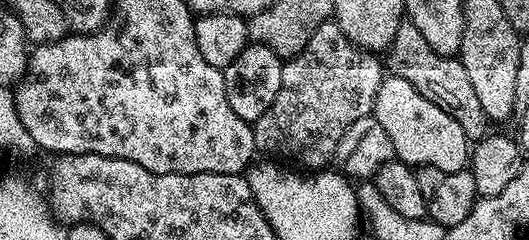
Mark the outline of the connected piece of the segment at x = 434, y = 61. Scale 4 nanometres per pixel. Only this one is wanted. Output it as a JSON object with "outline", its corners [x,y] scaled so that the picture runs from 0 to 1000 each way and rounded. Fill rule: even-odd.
{"outline":[[[766,88],[752,104],[745,171],[733,192],[730,242],[730,279],[739,308],[760,321],[760,338],[775,338],[775,354],[783,354],[783,371],[790,371],[790,388],[798,388],[805,421],[820,421],[820,438],[828,438],[836,471],[851,471],[851,488],[858,488],[858,504],[873,521],[873,554],[881,554],[888,588],[905,588],[924,558],[926,504],[868,242],[820,221],[820,204],[813,204],[813,183],[798,158],[790,121],[783,121],[779,96]]]}

